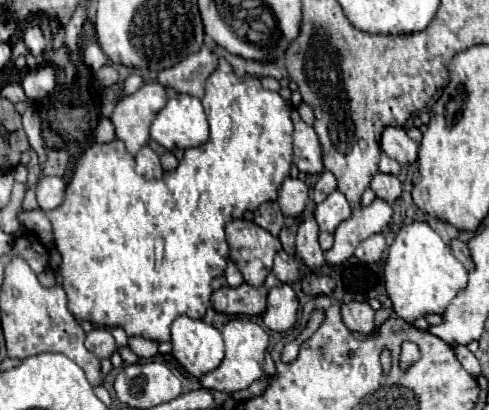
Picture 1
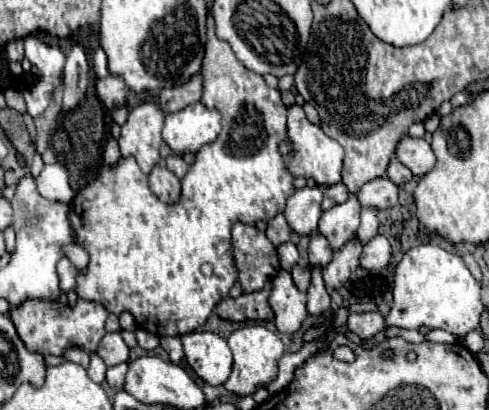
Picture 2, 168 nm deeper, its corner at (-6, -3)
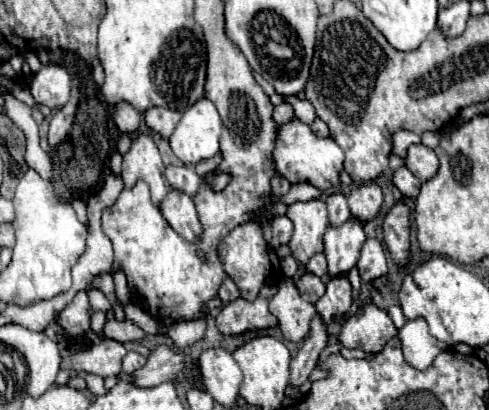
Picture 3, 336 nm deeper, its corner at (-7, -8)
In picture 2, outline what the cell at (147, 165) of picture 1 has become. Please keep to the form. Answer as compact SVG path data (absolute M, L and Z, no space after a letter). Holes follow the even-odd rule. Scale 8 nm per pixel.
M157 165L149 175L149 187L159 197L159 201L171 205L179 201L181 195L181 181L165 167Z

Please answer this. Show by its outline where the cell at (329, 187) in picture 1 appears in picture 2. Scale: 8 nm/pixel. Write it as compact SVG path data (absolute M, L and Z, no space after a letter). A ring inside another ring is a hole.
M337 183L337 185L331 185L331 187L325 187L323 189L323 211L331 209L333 205L339 205L339 203L345 203L349 197L349 191L343 183Z

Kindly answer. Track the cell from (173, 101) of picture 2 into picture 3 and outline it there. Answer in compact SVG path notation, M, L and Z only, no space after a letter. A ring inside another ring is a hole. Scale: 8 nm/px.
M154 106L154 108L146 110L144 118L146 118L146 124L148 124L148 128L152 132L158 132L162 138L168 138L174 132L176 124L180 122L182 112L180 110L170 110L170 108L156 108Z

